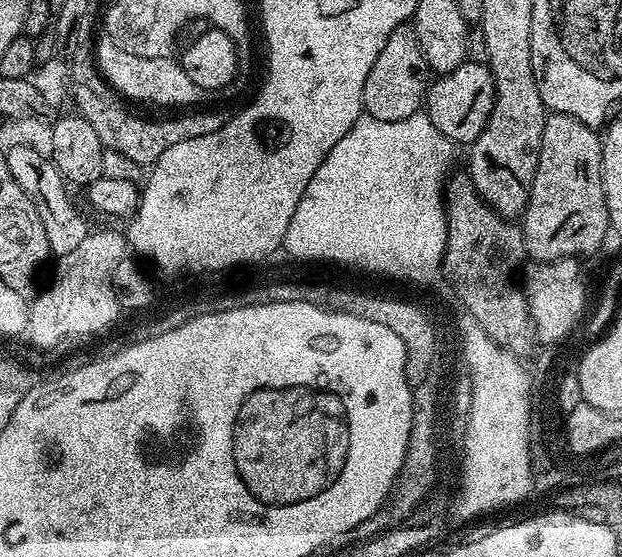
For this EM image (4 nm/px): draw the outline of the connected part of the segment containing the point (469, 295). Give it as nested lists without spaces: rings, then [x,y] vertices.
[[[455,173],[448,178],[445,206],[447,240],[441,271],[444,276],[447,274],[449,287],[463,295],[467,306],[499,342],[507,343],[517,351],[528,351],[531,327],[528,327],[527,310],[519,297],[517,285],[517,276],[528,258],[522,226],[498,215],[480,197],[466,173]]]

